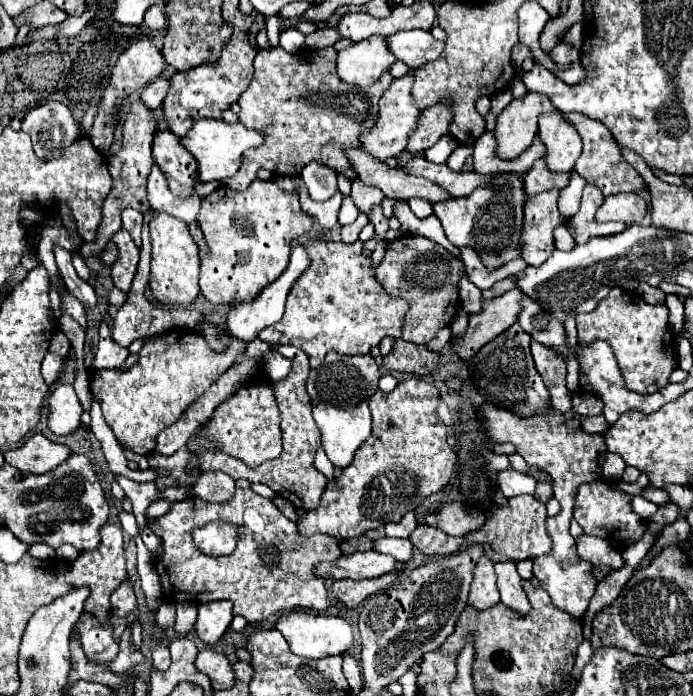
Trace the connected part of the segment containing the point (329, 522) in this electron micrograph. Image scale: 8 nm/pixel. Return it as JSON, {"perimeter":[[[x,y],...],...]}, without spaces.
{"perimeter":[[[419,378],[399,382],[393,392],[377,390],[369,402],[373,434],[357,448],[353,464],[327,484],[321,506],[303,514],[297,528],[303,534],[325,532],[347,540],[379,524],[399,522],[431,494],[443,490],[455,472],[455,452],[447,444],[445,424],[435,416],[437,396],[437,388]]]}

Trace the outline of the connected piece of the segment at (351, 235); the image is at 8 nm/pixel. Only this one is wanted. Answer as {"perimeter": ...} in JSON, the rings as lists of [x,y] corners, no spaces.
{"perimeter":[[[359,212],[359,218],[357,218],[353,224],[341,228],[341,240],[343,240],[343,242],[355,242],[355,240],[359,238],[359,232],[361,232],[361,228],[363,228],[365,224],[367,224],[367,214]]]}

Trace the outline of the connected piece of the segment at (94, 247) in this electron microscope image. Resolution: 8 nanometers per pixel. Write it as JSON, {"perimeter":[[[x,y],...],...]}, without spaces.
{"perimeter":[[[141,100],[133,102],[129,112],[125,114],[123,120],[123,148],[117,156],[109,156],[107,158],[107,166],[109,172],[113,176],[113,188],[109,192],[109,196],[103,202],[103,220],[97,228],[97,236],[93,242],[83,242],[83,246],[79,248],[79,254],[83,258],[91,258],[91,256],[99,256],[105,250],[105,244],[113,238],[113,234],[117,234],[121,230],[121,210],[123,208],[137,208],[147,212],[151,206],[147,202],[147,176],[149,176],[149,168],[153,164],[153,138],[157,132],[157,116],[155,112],[145,106]]]}

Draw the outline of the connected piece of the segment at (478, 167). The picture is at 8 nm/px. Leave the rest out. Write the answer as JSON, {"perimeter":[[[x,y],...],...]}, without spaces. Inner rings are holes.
{"perimeter":[[[483,134],[473,146],[473,170],[479,174],[495,174],[495,172],[517,172],[525,174],[537,158],[545,154],[545,144],[537,136],[535,142],[515,160],[501,160],[497,156],[497,140],[491,134]]]}

